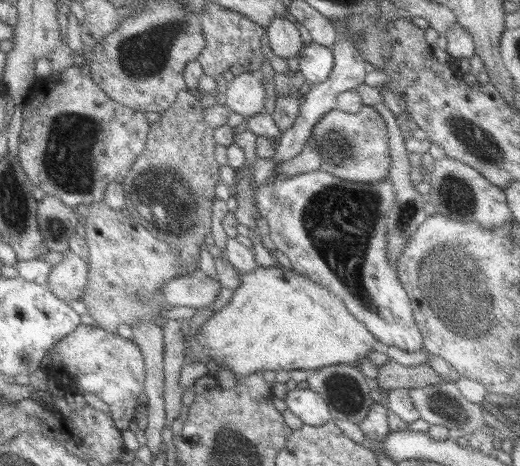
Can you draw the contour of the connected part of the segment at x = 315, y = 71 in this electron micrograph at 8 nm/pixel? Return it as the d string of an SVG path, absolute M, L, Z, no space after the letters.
M311 43L302 48L300 54L298 71L303 73L309 85L323 83L329 78L334 64L334 57L329 48Z

